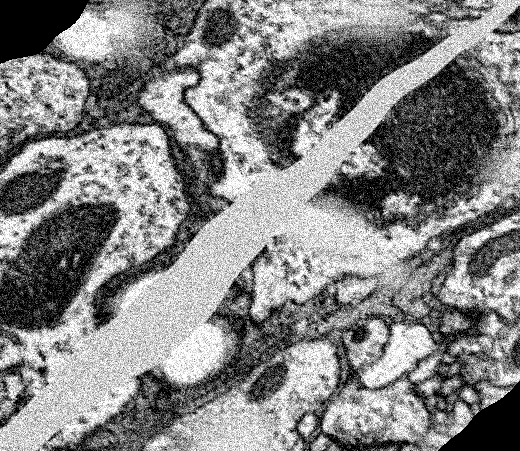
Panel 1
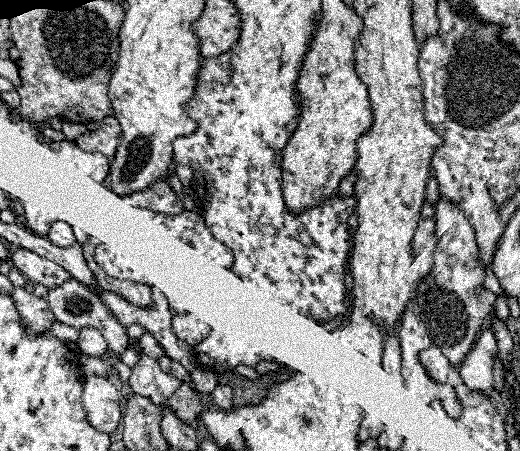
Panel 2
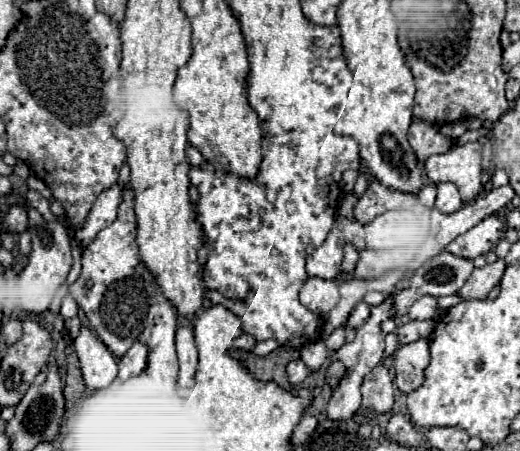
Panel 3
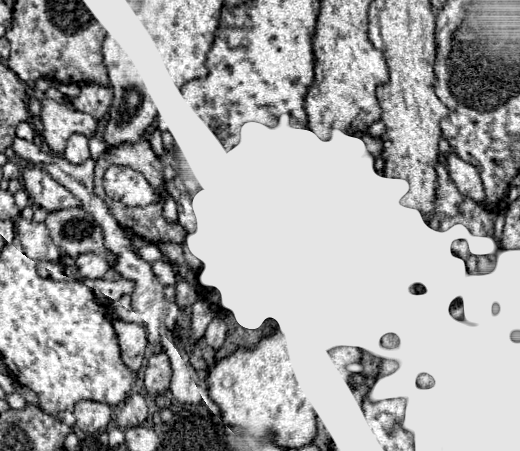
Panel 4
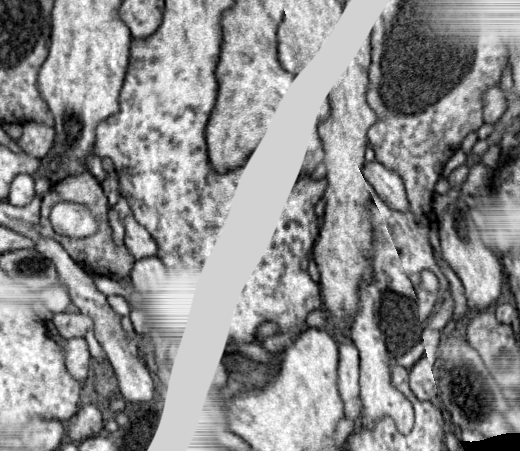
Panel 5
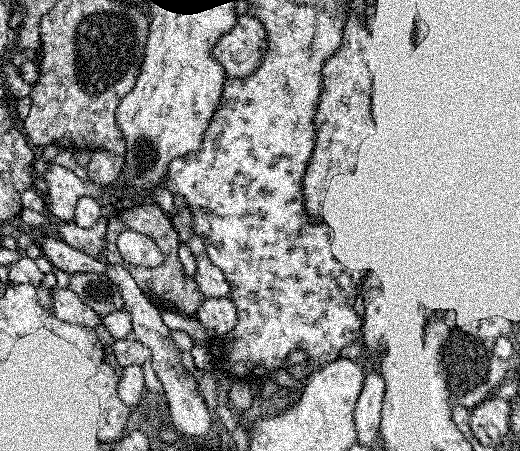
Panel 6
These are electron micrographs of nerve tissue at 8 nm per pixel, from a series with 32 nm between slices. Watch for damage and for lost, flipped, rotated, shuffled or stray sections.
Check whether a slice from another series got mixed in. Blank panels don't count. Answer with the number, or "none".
1

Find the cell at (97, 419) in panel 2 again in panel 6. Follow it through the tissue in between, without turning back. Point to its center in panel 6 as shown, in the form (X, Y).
(132, 387)

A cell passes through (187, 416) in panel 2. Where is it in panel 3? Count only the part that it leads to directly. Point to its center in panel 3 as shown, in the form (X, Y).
(336, 370)

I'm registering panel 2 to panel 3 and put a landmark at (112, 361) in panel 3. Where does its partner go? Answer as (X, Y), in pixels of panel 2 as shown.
(463, 366)

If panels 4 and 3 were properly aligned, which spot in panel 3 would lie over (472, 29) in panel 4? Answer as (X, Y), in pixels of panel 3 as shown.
(80, 40)

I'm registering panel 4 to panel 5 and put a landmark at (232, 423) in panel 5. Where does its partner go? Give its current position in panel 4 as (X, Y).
(215, 390)

